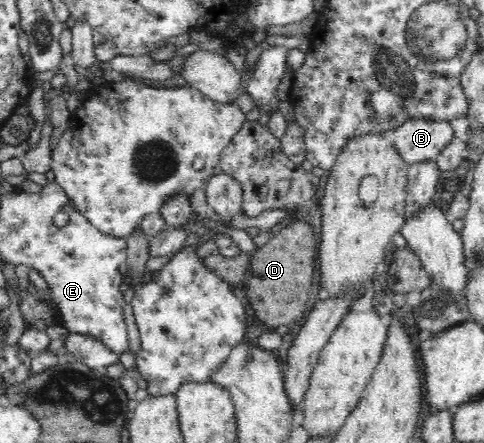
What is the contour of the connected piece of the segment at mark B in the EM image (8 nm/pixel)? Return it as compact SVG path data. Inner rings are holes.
M407 118L390 132L390 137L411 165L419 160L435 159L455 138L455 129L451 120Z

